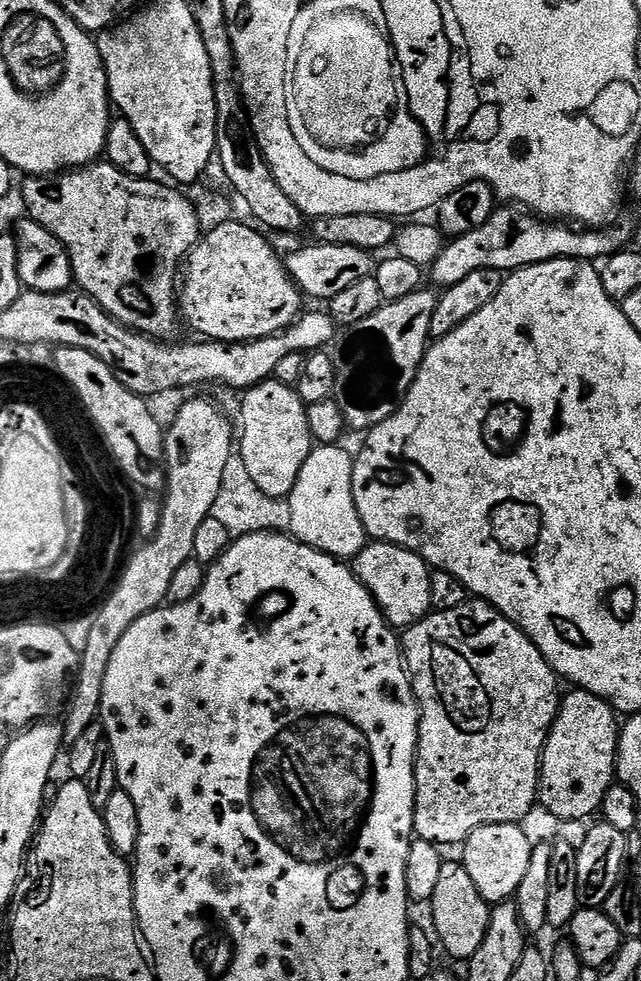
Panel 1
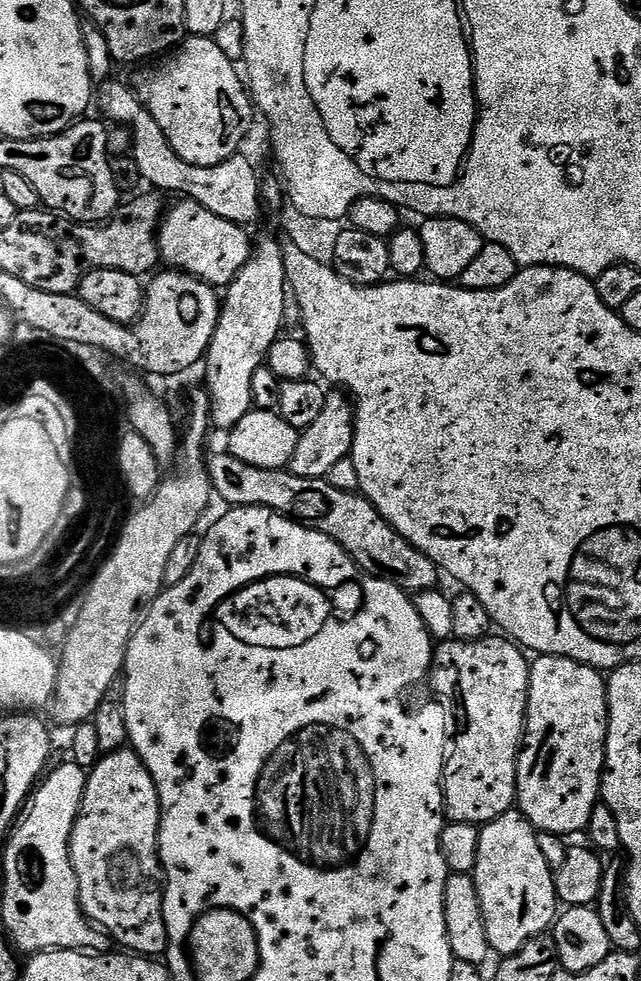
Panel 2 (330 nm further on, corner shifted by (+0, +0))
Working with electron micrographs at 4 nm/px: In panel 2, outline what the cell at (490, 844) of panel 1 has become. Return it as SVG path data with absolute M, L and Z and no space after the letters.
M507 812L480 828L478 862L470 875L478 890L478 902L482 906L488 946L495 955L497 952L497 957L513 956L518 950L522 950L522 946L526 946L526 942L536 936L545 935L553 927L558 915L554 870L546 862L542 846L538 846L537 829L532 827L523 812Z

